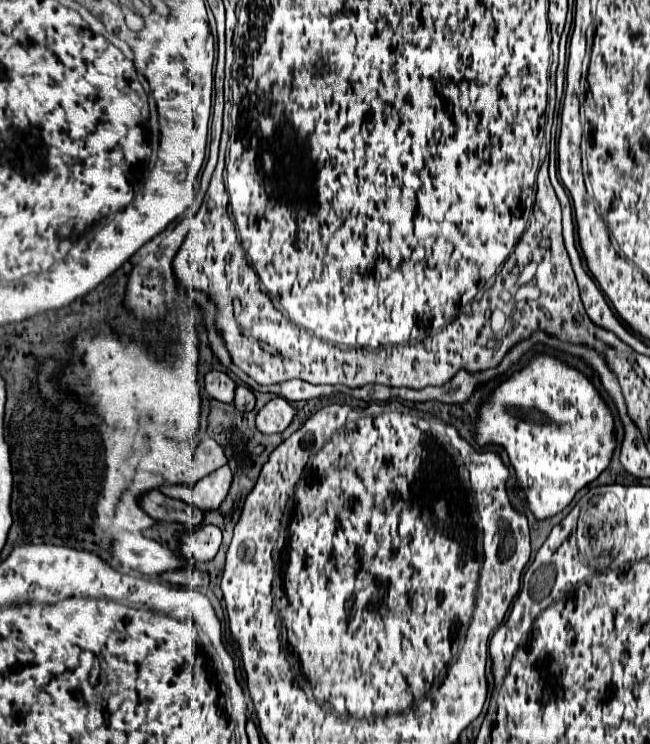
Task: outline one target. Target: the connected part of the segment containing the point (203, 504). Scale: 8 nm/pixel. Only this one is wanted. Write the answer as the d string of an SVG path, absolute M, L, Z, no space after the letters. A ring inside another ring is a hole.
M225 465L225 467L217 469L215 473L211 473L209 477L201 479L193 489L181 487L181 485L171 485L171 487L163 487L161 491L169 497L183 499L203 511L215 511L225 501L231 481L233 481L233 473L231 473L229 465Z

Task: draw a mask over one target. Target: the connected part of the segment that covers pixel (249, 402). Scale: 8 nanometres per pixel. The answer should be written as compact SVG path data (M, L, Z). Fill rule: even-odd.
M239 385L237 391L235 391L235 403L233 403L239 411L253 411L255 407L255 395L249 387L245 385Z

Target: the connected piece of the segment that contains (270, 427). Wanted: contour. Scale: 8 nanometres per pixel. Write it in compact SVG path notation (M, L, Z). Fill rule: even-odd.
M283 397L271 399L257 415L257 429L261 433L283 433L293 421L297 409Z

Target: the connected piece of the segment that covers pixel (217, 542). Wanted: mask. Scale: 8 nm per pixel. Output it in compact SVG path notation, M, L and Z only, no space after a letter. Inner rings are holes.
M201 525L195 531L181 535L181 555L195 561L211 561L221 547L221 529Z

